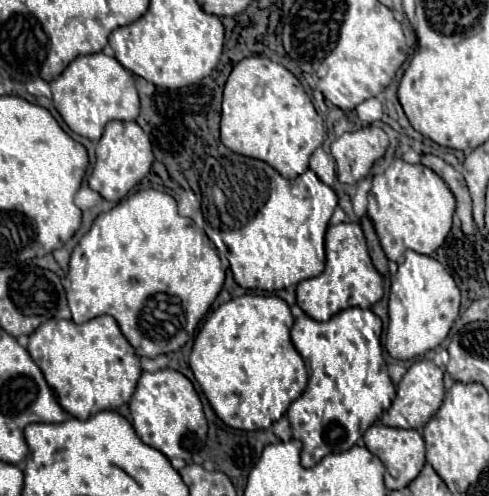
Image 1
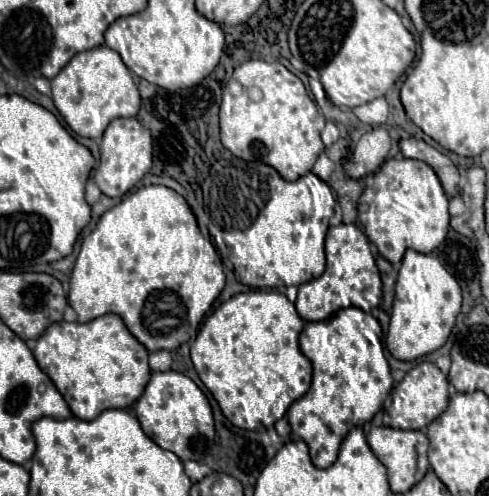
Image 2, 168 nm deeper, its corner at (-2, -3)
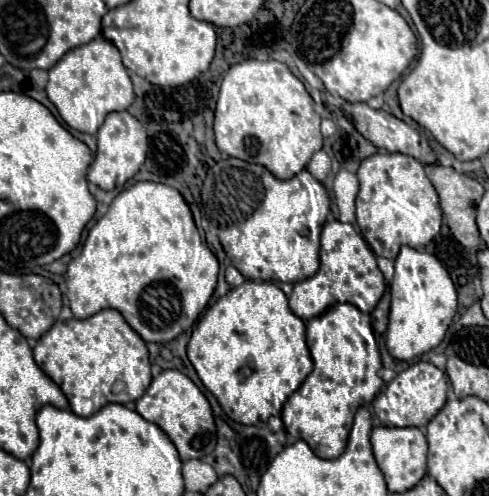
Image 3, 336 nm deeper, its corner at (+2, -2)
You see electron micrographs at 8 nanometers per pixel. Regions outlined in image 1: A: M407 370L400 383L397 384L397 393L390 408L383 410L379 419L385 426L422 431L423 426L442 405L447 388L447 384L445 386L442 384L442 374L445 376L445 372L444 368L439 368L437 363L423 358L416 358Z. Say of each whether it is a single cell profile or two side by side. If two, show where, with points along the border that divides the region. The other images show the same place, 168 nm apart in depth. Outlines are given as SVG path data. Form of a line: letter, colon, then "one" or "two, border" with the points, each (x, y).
A: one

